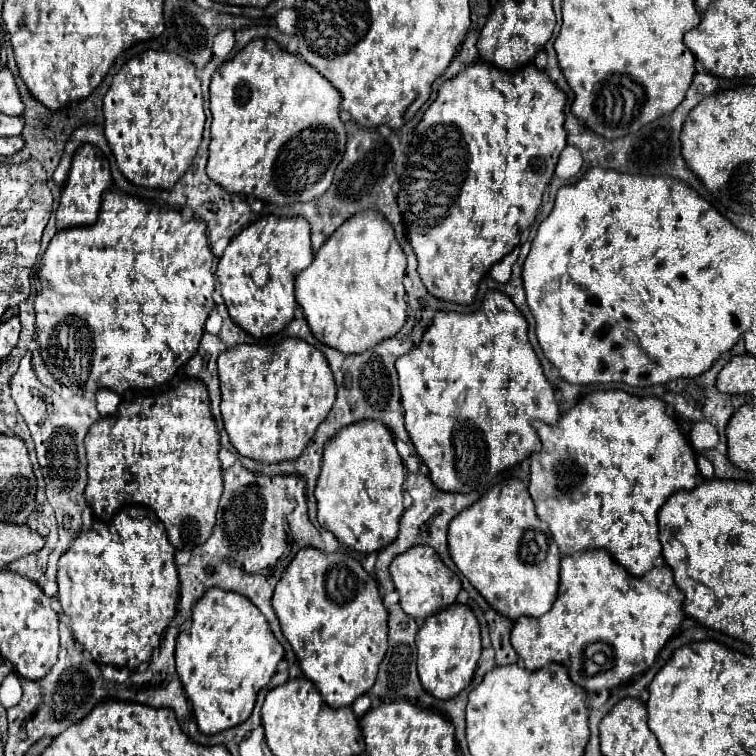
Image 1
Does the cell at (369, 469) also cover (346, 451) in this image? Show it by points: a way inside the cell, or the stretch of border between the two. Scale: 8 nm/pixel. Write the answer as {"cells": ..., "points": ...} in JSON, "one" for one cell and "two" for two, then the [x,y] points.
{"cells":"one","points":[[361,458]]}

